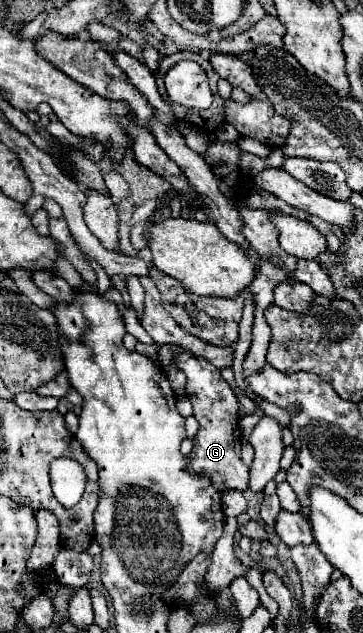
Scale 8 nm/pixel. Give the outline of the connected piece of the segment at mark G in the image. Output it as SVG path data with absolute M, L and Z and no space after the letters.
M174 345L174 365L186 375L186 393L194 407L194 417L200 423L198 435L194 437L194 449L188 455L190 471L194 473L206 473L214 481L214 485L220 491L248 489L248 467L240 459L240 429L238 429L238 399L234 397L230 385L222 381L220 369L206 363L202 357L192 355L188 349Z

